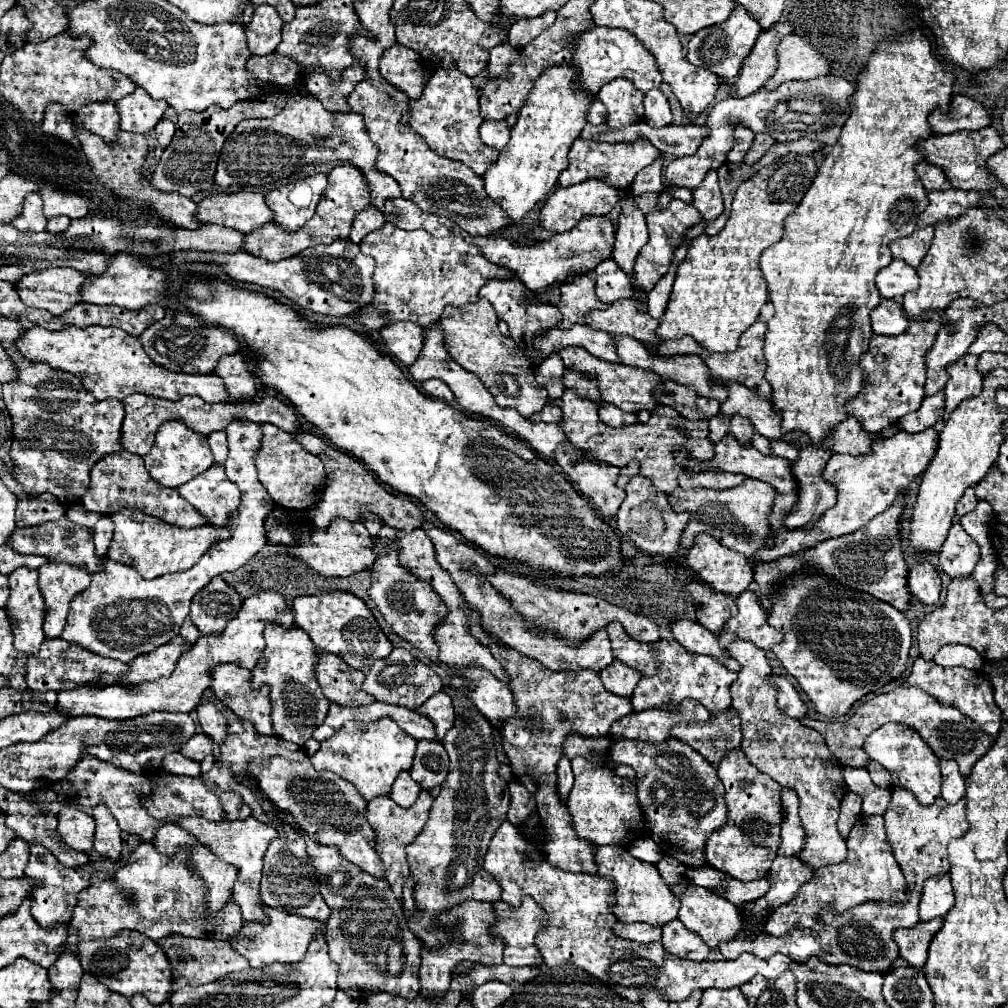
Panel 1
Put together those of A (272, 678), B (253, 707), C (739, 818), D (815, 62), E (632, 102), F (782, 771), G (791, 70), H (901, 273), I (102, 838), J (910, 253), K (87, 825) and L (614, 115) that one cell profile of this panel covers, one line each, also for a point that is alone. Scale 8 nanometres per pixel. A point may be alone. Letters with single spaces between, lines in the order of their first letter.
A
B
C
D G
E L
F
H
I
J
K

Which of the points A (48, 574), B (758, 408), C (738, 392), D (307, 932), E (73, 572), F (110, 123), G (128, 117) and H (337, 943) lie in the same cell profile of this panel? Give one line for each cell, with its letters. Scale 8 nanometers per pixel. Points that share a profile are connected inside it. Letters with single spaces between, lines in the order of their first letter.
A E
B C
D
F
G
H

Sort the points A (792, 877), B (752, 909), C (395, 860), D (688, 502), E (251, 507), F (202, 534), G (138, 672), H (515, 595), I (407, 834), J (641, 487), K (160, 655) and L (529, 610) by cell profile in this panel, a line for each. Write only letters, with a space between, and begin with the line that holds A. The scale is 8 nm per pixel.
A B
C I
D
E
F
G K
H L
J

